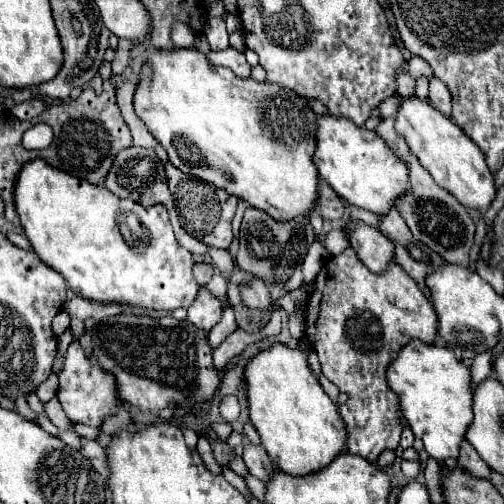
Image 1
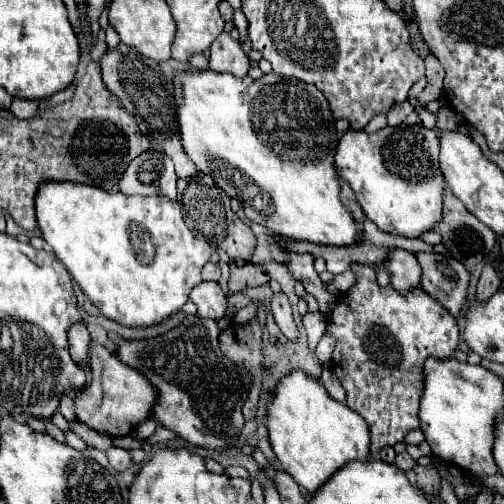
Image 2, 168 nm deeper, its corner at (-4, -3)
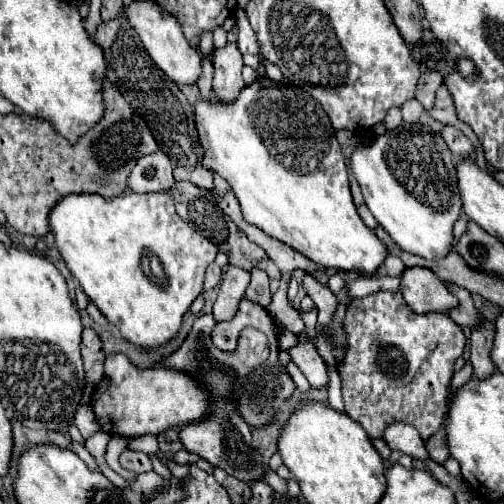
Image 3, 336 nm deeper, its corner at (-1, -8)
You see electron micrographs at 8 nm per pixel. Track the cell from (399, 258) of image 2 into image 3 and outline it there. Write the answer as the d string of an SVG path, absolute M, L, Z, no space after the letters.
M418 266L408 268L402 274L400 290L402 290L408 306L416 314L448 312L448 310L456 308L456 304L458 304L456 296L428 268L418 268Z

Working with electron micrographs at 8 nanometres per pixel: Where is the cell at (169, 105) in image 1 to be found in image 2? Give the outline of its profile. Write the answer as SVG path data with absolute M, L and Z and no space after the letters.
M211 69L179 71L179 73L175 73L173 83L181 89L181 101L177 105L177 125L179 125L179 137L181 137L181 145L183 145L185 155L195 163L197 171L213 177L215 185L219 185L229 197L239 199L247 219L267 227L271 233L277 233L277 235L289 237L289 239L297 239L297 241L311 241L311 243L323 243L323 245L351 245L351 243L355 243L355 239L359 239L359 235L361 235L359 227L355 225L353 217L343 207L343 203L339 201L339 177L333 167L333 157L335 157L335 149L337 149L337 141L339 141L339 133L335 129L335 117L331 115L331 109L329 109L325 95L315 85L303 83L293 77L289 77L289 79L279 77L275 73L263 75L261 79L255 81L249 75L235 77L231 73L217 73Z

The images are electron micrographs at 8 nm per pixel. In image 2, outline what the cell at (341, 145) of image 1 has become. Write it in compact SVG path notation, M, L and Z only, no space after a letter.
M421 125L385 127L377 133L349 129L337 143L335 169L355 193L367 219L391 235L419 237L441 219L441 193L445 187L439 171L439 137Z

